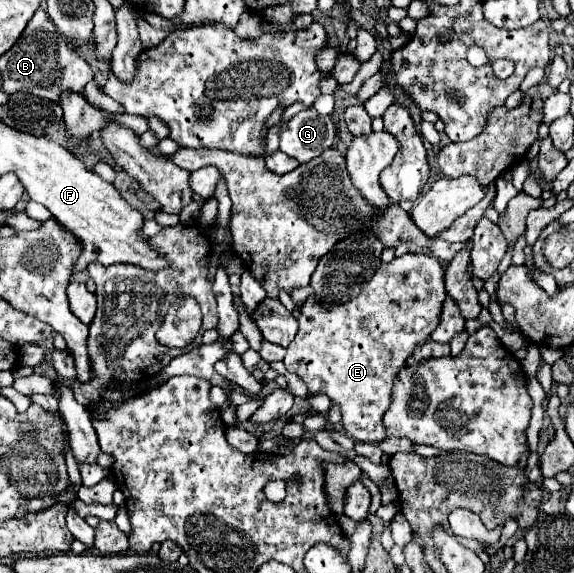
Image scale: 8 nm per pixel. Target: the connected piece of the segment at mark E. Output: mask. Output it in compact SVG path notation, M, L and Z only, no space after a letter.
M407 253L403 257L395 257L391 263L383 263L371 281L363 285L363 291L347 305L335 307L331 311L313 311L307 309L305 303L297 319L299 331L289 343L283 363L291 373L303 379L311 395L323 393L341 407L343 427L351 439L381 443L387 437L381 419L393 399L393 383L401 367L405 367L407 357L413 355L417 345L425 343L425 339L431 337L433 329L441 321L441 307L445 303L445 297L445 269L437 259L423 253Z

